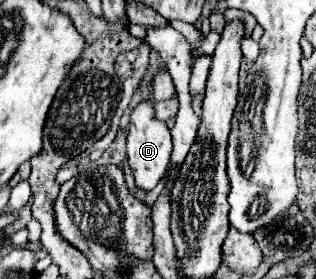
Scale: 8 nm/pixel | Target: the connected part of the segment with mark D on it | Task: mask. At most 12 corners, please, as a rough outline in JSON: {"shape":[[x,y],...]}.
{"shape":[[154,100],[130,112],[128,166],[152,190],[170,164],[172,136]]}

